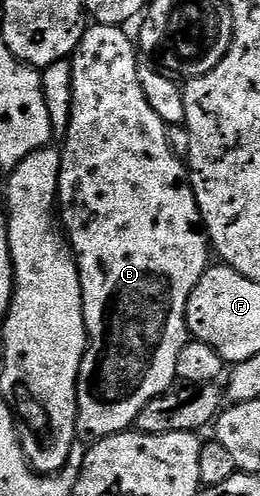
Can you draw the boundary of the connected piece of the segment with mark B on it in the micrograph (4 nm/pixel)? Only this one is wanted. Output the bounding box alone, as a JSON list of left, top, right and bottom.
[58,24,210,443]

